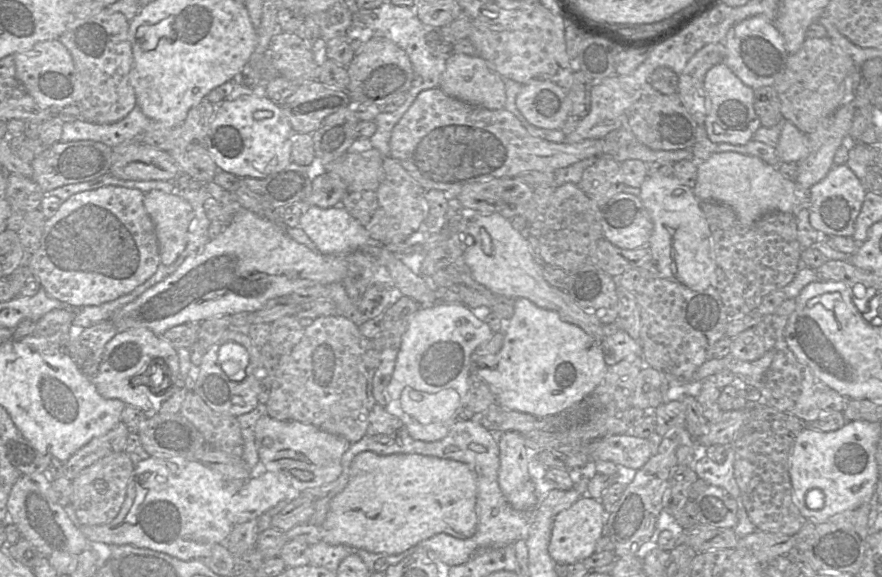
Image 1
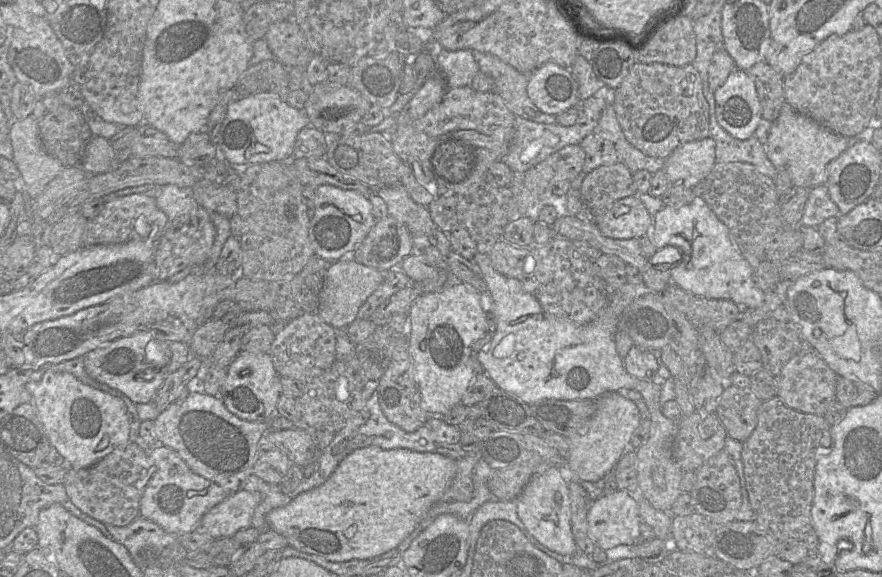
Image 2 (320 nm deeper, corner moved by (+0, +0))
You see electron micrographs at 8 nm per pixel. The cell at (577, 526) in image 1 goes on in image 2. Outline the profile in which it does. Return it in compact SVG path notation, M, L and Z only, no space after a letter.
M616 490L593 500L587 513L588 536L603 550L634 545L641 518L633 492Z

